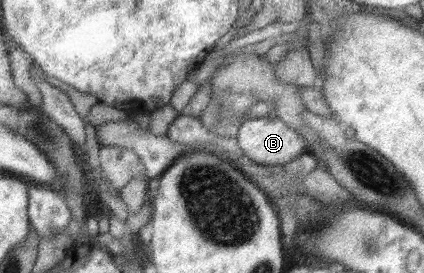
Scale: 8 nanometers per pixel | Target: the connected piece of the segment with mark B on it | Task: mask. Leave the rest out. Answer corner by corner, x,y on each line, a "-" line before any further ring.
279,117
247,120
238,137
242,150
258,164
284,165
309,151
304,136

